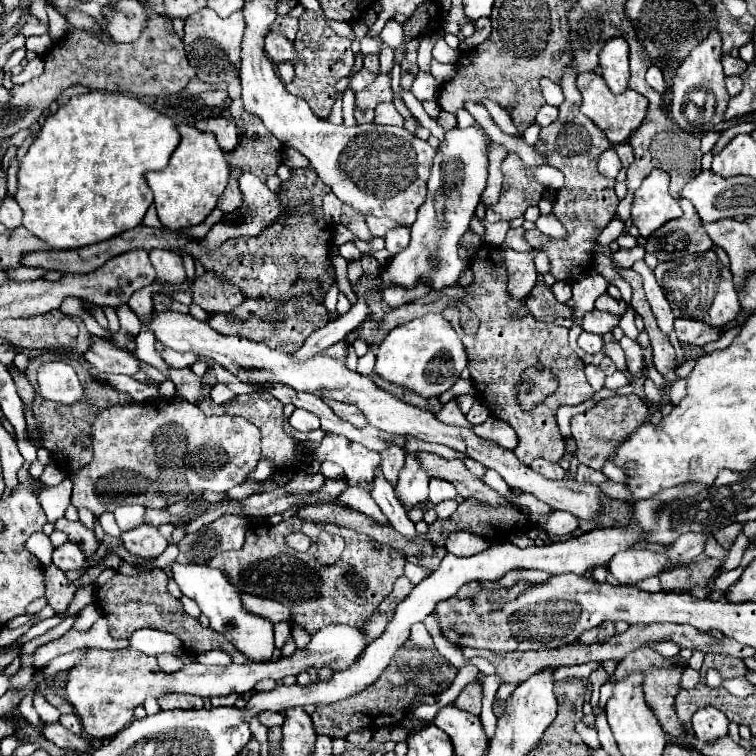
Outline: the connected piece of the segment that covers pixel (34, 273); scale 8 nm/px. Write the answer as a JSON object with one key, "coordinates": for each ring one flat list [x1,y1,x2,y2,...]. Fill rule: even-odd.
{"coordinates":[[16,268,16,270,8,270,10,280,40,280,46,274,46,268]]}

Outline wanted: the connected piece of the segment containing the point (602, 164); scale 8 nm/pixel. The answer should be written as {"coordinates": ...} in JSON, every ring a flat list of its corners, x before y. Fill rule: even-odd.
{"coordinates":[[612,148,604,150,602,156,600,156,600,160,598,160,598,172,604,174,606,178,614,180,618,176,620,168,622,168,622,164,620,164,620,158,616,156,616,152]]}

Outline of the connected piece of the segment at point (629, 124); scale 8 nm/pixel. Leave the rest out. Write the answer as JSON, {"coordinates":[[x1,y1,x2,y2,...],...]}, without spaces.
{"coordinates":[[582,72,576,80,576,86,582,94,582,114,586,114,602,132,606,132,606,136,612,140,612,144,620,144,620,142,626,142,630,132,634,132,634,128,638,126,638,122,642,122,644,114,646,114,646,108,648,108,648,100,634,92,634,90,626,90,622,94,612,94,610,88,606,86,604,78,598,76,596,72]]}

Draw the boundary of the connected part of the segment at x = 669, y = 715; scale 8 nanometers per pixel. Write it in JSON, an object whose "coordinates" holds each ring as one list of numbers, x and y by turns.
{"coordinates":[[646,646,646,648,638,648,636,652,630,652,630,656,620,660,614,674,612,674,612,678,622,680,622,678,626,678,626,676,630,676,634,672,640,672,644,676,642,690,644,690,644,698,646,698,648,706,656,714,656,718,662,724,664,732,670,734,670,736,678,736,678,734,682,734,682,724,678,724,678,718,676,718,676,712,674,712,674,698,676,698,676,694,680,690,678,684,680,684,680,674,682,674,684,668,686,668,686,664,680,660,680,656,664,658,656,650]]}

